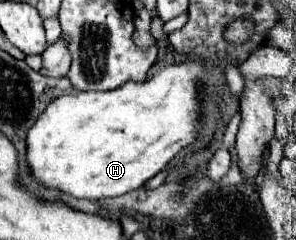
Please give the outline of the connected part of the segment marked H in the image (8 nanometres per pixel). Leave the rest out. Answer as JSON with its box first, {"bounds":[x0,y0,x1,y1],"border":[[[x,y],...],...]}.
{"bounds":[27,61,205,201],"border":[[[185,61],[171,67],[161,67],[145,83],[127,83],[113,91],[87,91],[59,97],[47,105],[33,127],[27,131],[27,163],[33,179],[47,187],[59,189],[77,199],[99,201],[119,197],[143,187],[151,177],[187,147],[199,127],[199,97],[197,87],[205,81],[201,63]]]}

